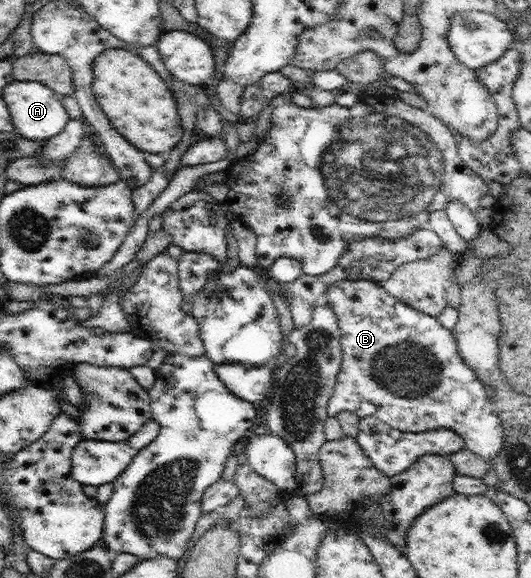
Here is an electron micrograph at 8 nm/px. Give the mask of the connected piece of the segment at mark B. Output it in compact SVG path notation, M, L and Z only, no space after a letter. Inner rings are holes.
M338 280L335 284L329 286L326 290L326 302L333 307L339 320L340 328L340 345L342 348L342 365L337 375L337 384L335 390L328 400L327 412L328 416L336 416L338 412L345 410L356 414L360 419L363 417L375 417L390 427L402 430L408 433L422 433L428 430L437 429L453 429L460 437L464 438L467 451L474 452L481 459L487 462L495 461L495 457L501 452L503 447L504 428L502 427L500 418L494 411L493 402L488 397L486 386L479 380L477 373L462 359L461 353L458 351L458 344L452 330L445 328L437 317L421 312L407 303L401 302L398 298L391 296L380 283L368 280Z

